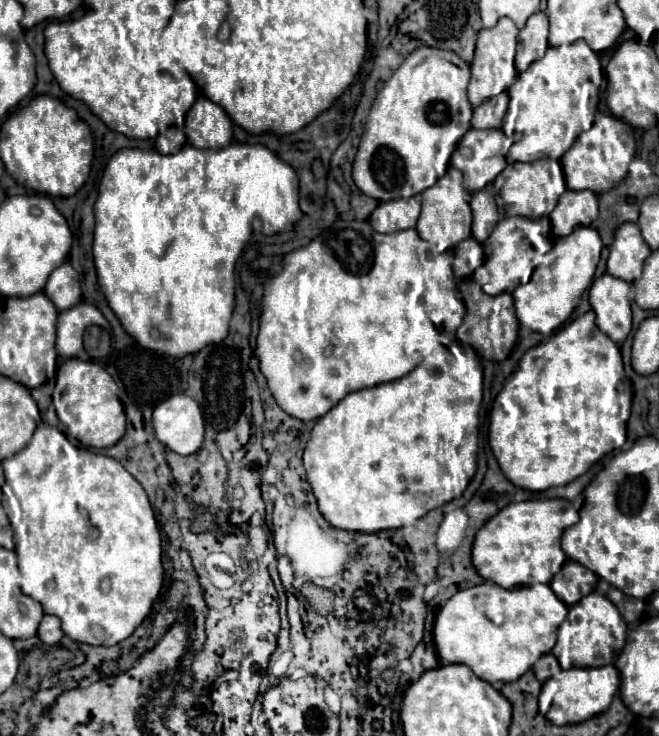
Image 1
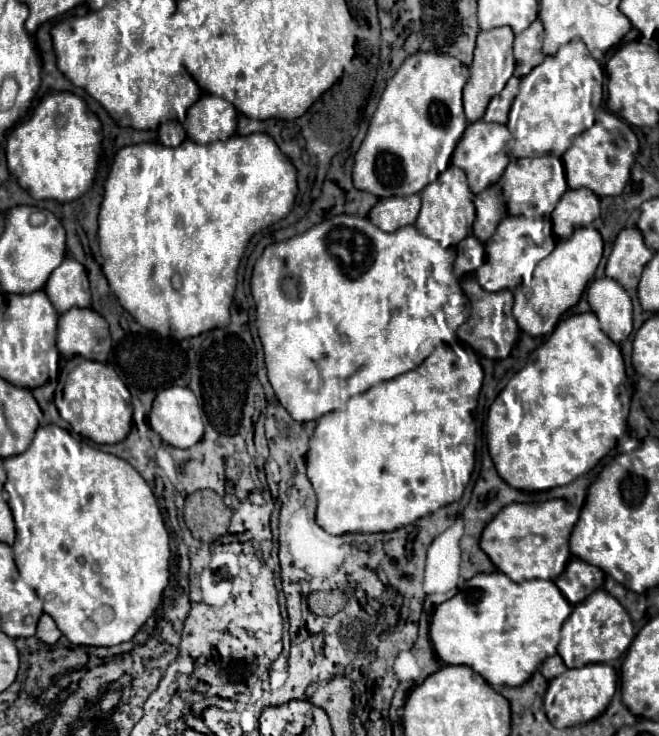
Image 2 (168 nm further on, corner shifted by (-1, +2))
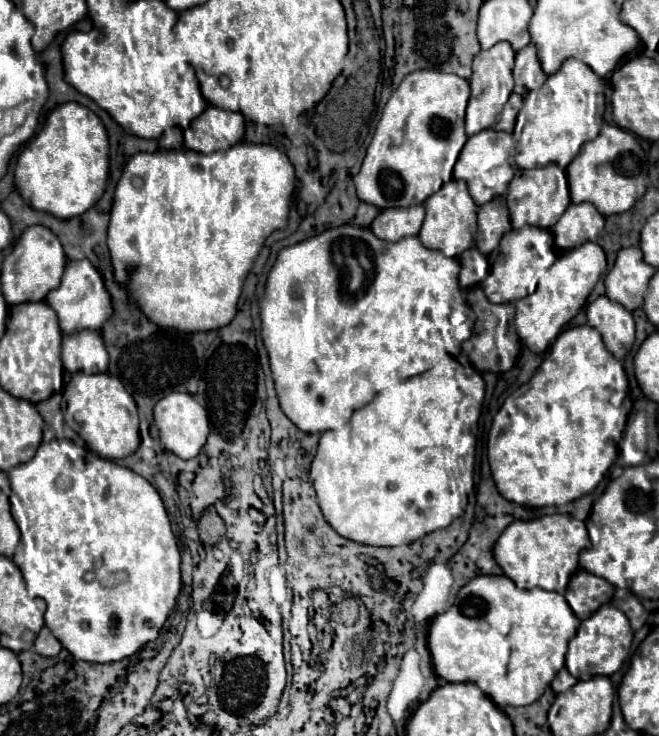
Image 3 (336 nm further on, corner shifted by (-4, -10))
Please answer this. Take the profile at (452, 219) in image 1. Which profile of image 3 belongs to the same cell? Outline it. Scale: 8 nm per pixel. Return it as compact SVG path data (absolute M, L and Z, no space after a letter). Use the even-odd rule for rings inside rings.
M450 180L450 182L446 182L436 194L432 194L424 202L424 206L426 206L426 218L424 218L424 224L422 224L420 232L418 232L418 238L420 238L420 242L426 248L440 250L446 256L454 258L454 256L460 256L464 250L468 250L468 248L474 246L478 206L470 198L466 182L462 182L462 180Z

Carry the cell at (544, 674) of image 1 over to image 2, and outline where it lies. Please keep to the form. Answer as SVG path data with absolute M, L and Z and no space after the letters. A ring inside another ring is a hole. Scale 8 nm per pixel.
M551 656L551 658L547 658L547 660L541 664L541 674L543 674L547 680L553 680L553 678L561 676L565 670L567 670L567 666L563 664L561 656Z

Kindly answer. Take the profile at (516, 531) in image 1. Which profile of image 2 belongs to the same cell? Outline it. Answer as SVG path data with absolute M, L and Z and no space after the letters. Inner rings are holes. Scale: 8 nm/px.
M547 500L541 504L509 504L483 530L481 548L493 560L497 570L513 582L543 578L555 580L567 566L569 536L579 520L579 510L567 500Z

